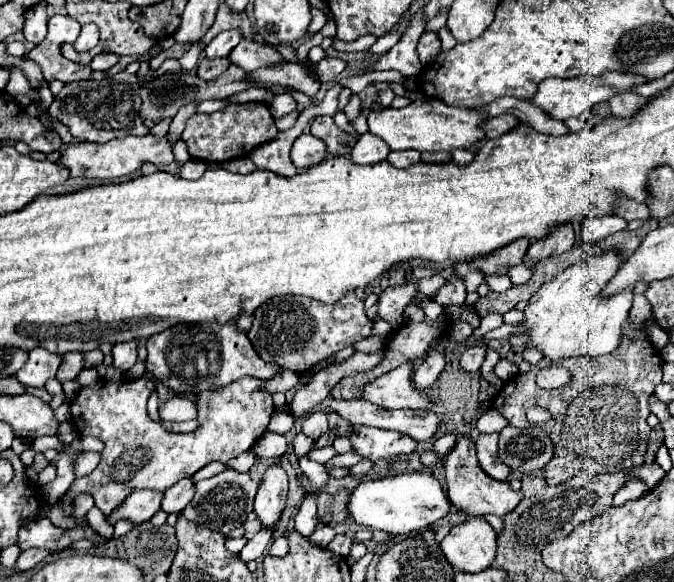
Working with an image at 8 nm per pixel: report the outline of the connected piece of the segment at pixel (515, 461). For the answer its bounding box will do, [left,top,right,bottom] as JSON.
[498,426,554,474]

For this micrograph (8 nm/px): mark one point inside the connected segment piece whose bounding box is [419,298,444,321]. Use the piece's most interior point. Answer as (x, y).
(432, 310)

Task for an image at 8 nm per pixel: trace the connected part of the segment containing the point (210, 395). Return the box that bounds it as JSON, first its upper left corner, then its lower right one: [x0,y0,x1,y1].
[62,378,274,516]

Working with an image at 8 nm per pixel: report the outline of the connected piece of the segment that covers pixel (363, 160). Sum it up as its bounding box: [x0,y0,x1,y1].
[350,132,390,164]

